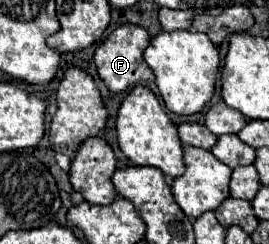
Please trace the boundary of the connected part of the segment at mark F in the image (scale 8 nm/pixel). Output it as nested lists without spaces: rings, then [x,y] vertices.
[[[122,24],[96,48],[94,64],[98,68],[100,78],[112,92],[124,92],[140,82],[154,80],[154,74],[142,56],[144,50],[148,48],[148,42],[150,42],[150,34],[144,28],[134,24]]]

